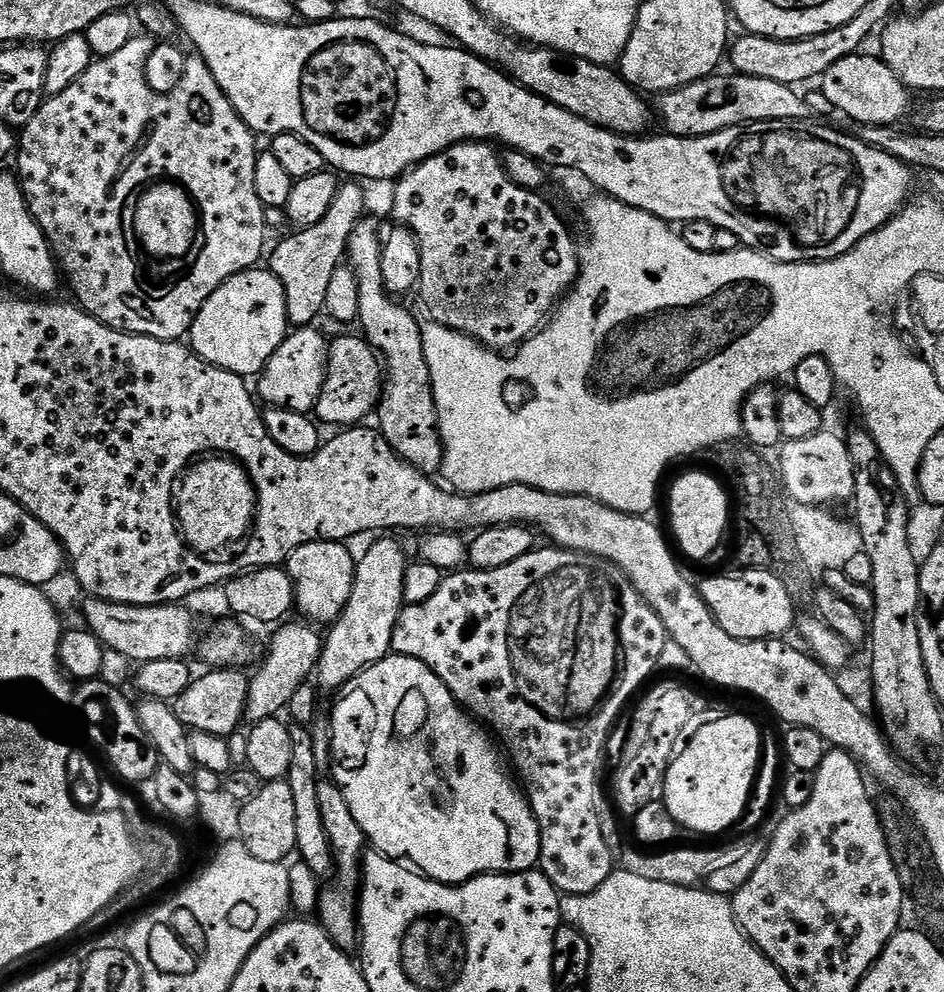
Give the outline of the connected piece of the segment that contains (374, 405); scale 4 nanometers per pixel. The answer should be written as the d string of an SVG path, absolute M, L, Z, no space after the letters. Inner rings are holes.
M340 334L329 343L328 346L328 369L326 370L326 378L322 386L322 394L318 398L314 409L314 416L321 425L325 424L344 424L340 426L360 426L365 423L364 420L368 415L377 411L380 395L384 392L384 381L386 373L383 363L376 351L363 335L346 336Z

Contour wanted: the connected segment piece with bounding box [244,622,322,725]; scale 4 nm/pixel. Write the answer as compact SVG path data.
M285 623L275 629L276 637L272 640L272 649L269 650L268 657L261 662L256 673L251 673L244 711L244 719L249 725L279 717L287 709L290 698L294 698L298 686L306 683L315 673L316 663L320 660L322 636L321 633L316 633L319 631L311 623L299 623Z

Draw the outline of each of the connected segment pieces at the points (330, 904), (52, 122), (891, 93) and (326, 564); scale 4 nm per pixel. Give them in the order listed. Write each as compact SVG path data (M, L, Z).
M321 779L318 786L318 810L322 810L322 826L326 826L326 838L330 838L334 861L334 875L327 881L328 889L320 896L318 923L338 947L352 954L360 942L358 893L362 887L362 861L366 855L364 831L362 826L358 826L354 814L350 814L342 790L331 779Z
M147 34L133 36L118 54L110 54L93 59L92 65L62 94L48 96L40 105L38 114L18 136L18 157L20 172L18 179L24 189L24 197L32 217L38 222L42 234L56 257L59 271L72 283L75 303L83 308L95 320L101 320L106 326L117 328L120 332L130 332L133 336L149 336L159 340L179 341L192 331L196 313L232 276L246 272L261 263L260 255L264 252L264 215L266 209L254 190L254 166L258 155L257 137L251 128L242 122L226 94L214 82L214 74L200 56L187 57L185 76L171 90L157 90L147 78L147 59L155 50L157 41Z
M864 55L842 58L842 62L838 62L824 73L818 84L819 91L823 92L826 98L830 98L837 113L845 112L856 124L899 125L900 119L908 112L909 89L904 87L894 70L884 64L883 59L875 55Z
M319 540L298 546L288 556L286 571L296 591L295 607L305 621L313 625L331 626L342 614L350 598L356 577L356 560L348 553L349 545L334 540Z

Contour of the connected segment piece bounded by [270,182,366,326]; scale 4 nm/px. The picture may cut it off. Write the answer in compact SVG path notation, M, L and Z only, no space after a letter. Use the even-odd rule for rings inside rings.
M356 182L341 183L338 194L330 210L326 210L326 218L322 218L322 222L314 222L314 226L293 231L293 236L286 237L273 250L270 271L280 279L284 287L289 325L312 326L320 320L325 311L324 303L330 278L342 267L350 234L354 234L354 226L358 226L358 222L365 219L365 216L361 185Z

